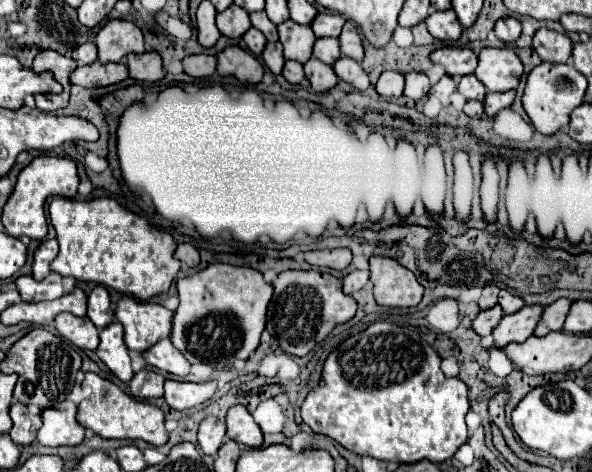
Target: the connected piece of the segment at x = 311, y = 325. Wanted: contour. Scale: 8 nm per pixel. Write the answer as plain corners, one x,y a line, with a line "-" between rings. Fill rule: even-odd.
287,270
273,280
273,298
267,308
267,332
279,342
281,350
291,356
305,356
321,342
337,324
355,316
357,302
347,296
361,290
369,282
369,270
353,270
341,280
319,270

